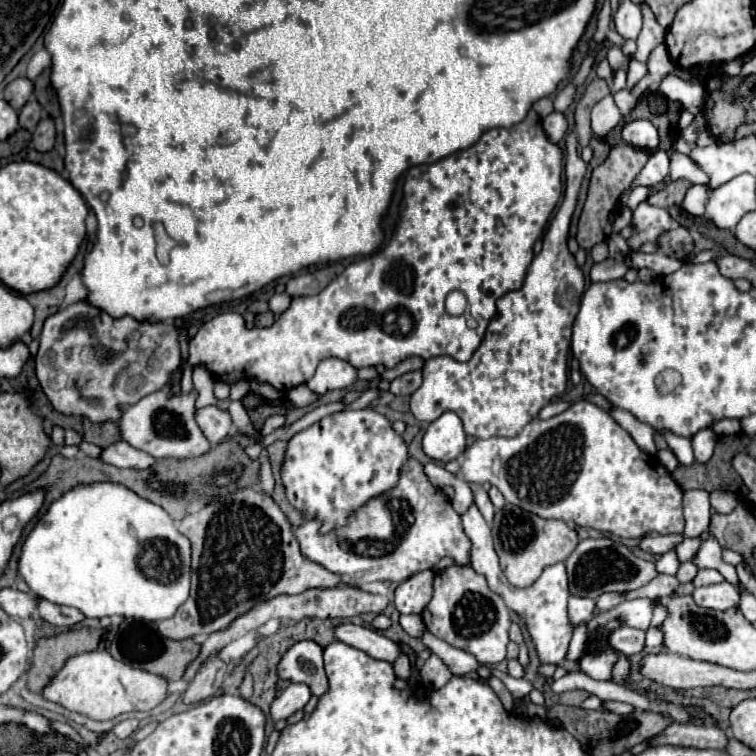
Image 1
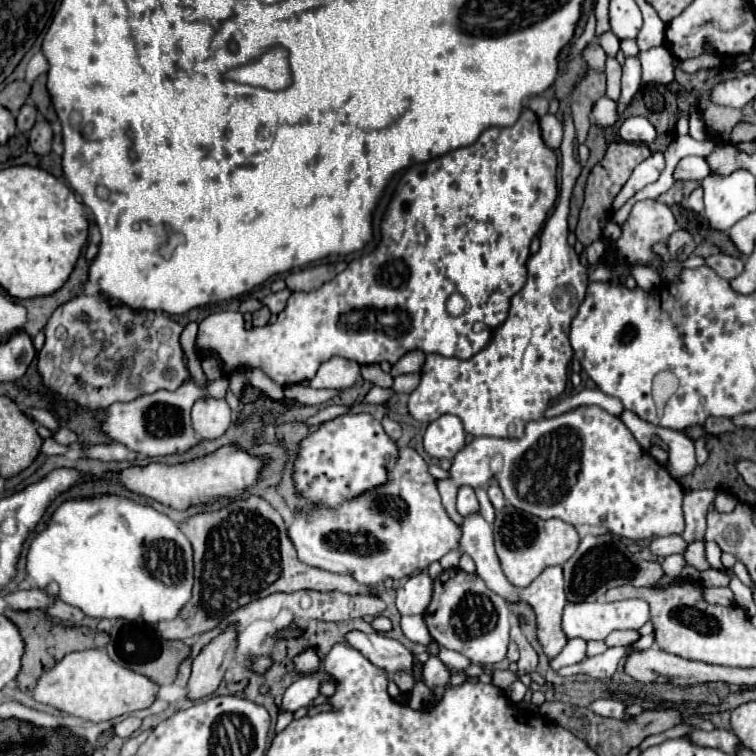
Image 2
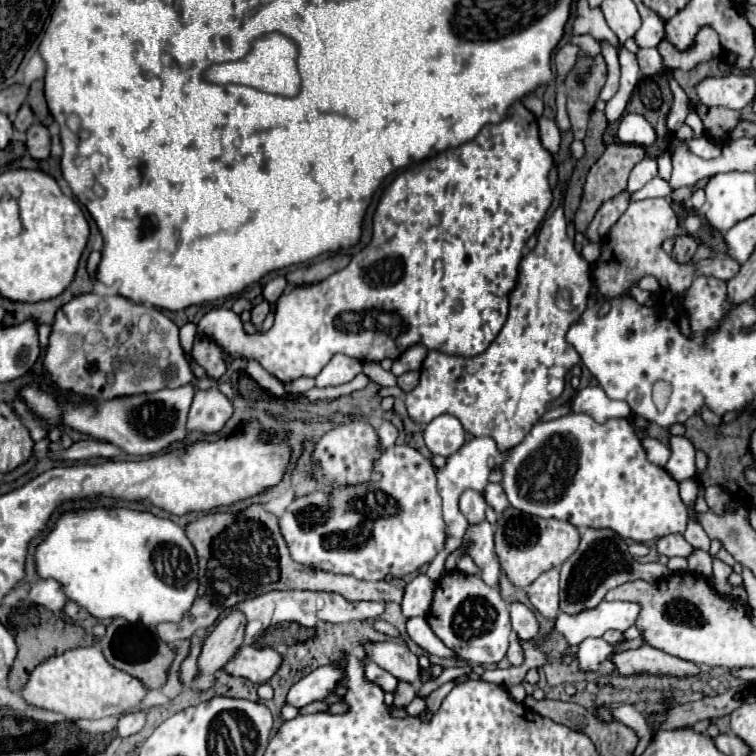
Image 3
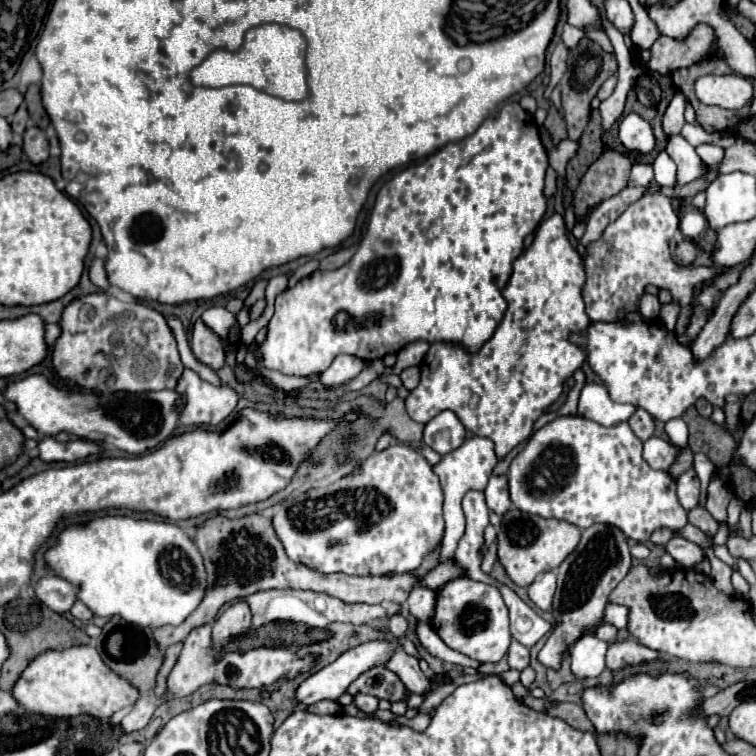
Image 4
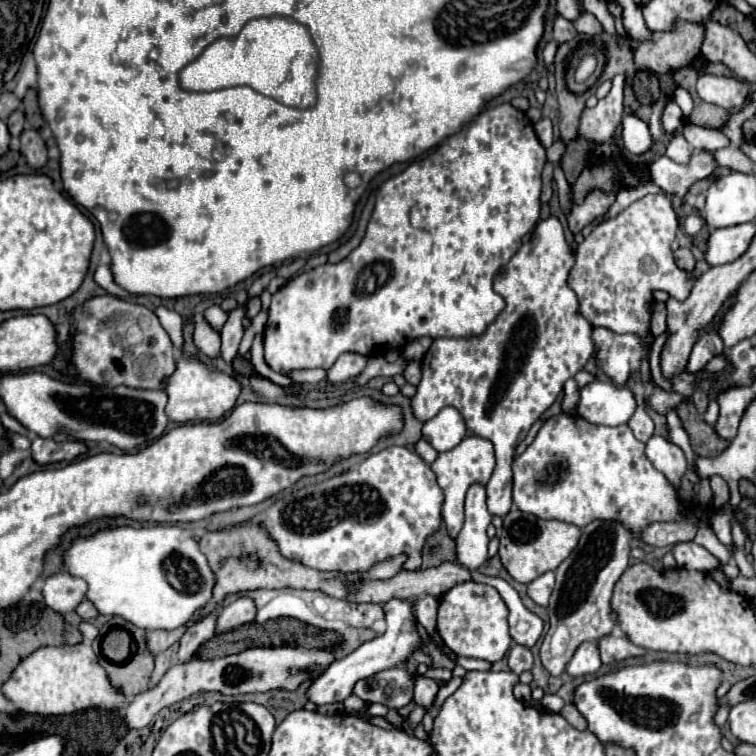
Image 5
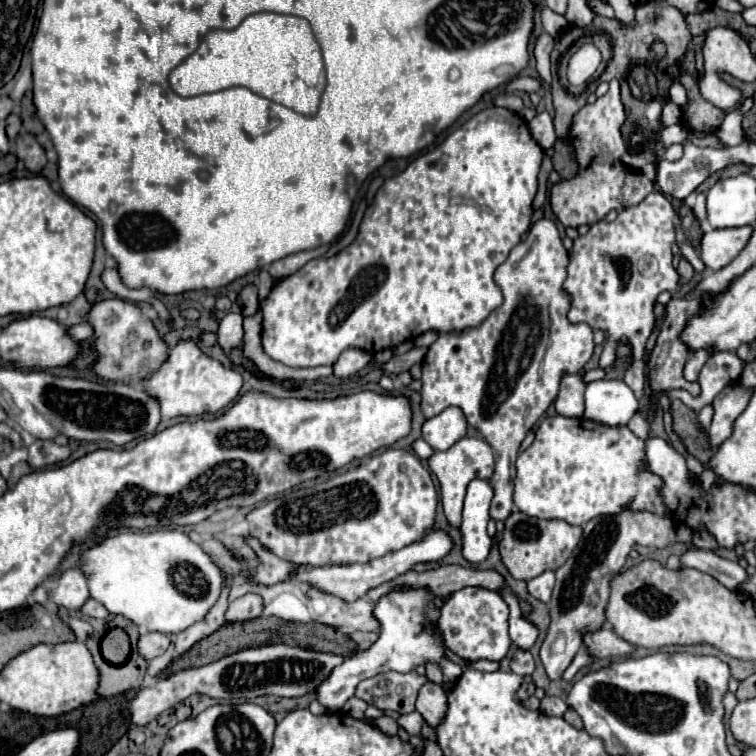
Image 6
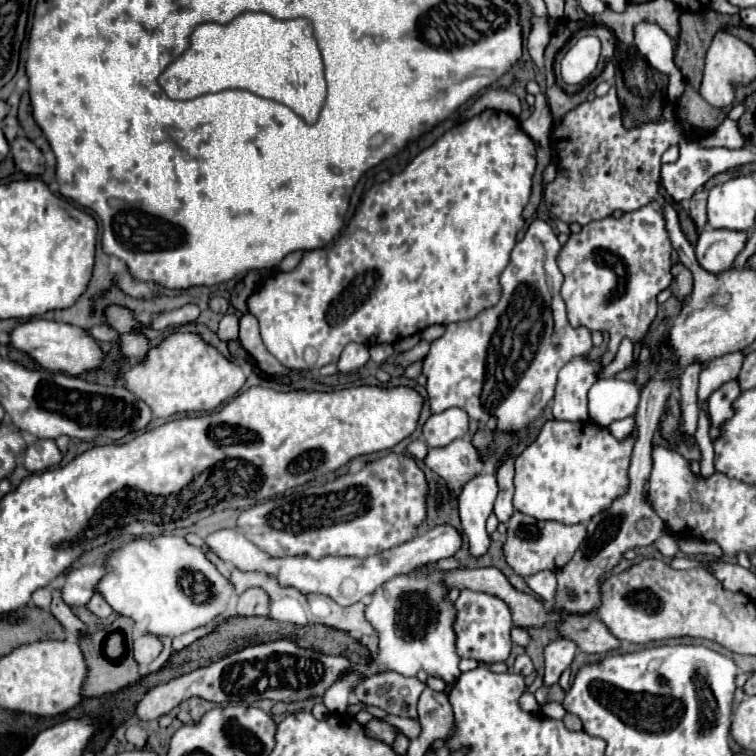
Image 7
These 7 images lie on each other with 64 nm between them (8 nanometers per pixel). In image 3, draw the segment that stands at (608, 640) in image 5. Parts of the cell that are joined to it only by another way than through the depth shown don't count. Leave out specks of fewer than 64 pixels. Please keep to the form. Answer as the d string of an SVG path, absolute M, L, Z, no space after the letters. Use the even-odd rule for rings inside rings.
M642 644L640 648L612 652L610 660L612 660L614 668L624 676L638 674L638 672L688 676L688 674L696 674L700 670L692 662L686 662L686 660L680 660L680 658L670 656L666 652L660 652L648 644Z

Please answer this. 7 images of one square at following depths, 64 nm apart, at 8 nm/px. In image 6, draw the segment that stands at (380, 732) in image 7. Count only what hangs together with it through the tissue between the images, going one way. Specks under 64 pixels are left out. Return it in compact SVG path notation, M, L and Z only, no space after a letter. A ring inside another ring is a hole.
M386 716L372 720L372 726L378 728L378 730L382 730L382 732L388 734L388 736L394 736L394 734L398 732L398 724L396 724L396 720L394 720L394 718L386 718Z

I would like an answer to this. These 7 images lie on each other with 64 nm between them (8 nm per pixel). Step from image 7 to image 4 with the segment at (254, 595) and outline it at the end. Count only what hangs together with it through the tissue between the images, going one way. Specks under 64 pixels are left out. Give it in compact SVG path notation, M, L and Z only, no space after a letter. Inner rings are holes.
M246 600L232 604L220 618L214 620L212 644L224 644L228 636L236 636L236 632L246 632L250 628L252 614Z

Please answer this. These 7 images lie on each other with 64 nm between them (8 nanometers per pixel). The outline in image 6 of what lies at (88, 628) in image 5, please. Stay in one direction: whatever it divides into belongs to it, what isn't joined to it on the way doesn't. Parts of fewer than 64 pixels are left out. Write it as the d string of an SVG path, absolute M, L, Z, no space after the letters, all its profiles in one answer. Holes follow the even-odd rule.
M60 608L60 610L58 610L58 614L60 614L60 618L70 626L70 630L72 630L72 632L74 632L74 636L76 636L76 640L86 642L86 638L92 634L92 626L90 626L88 622L80 620L80 618L70 616L70 612L68 612L66 608Z

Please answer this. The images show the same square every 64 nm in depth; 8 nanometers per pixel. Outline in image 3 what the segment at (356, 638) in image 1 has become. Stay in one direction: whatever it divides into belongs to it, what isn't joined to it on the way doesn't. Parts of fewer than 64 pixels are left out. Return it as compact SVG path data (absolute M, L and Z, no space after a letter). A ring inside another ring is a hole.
M370 642L364 646L368 658L380 668L388 670L398 680L416 684L420 682L420 666L416 654L398 642Z

